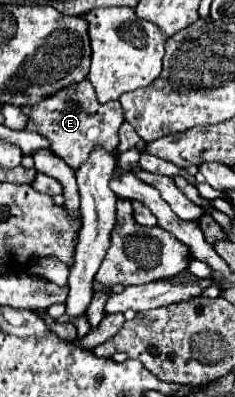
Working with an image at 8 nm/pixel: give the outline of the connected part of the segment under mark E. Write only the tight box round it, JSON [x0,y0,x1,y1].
[22,79,124,169]

